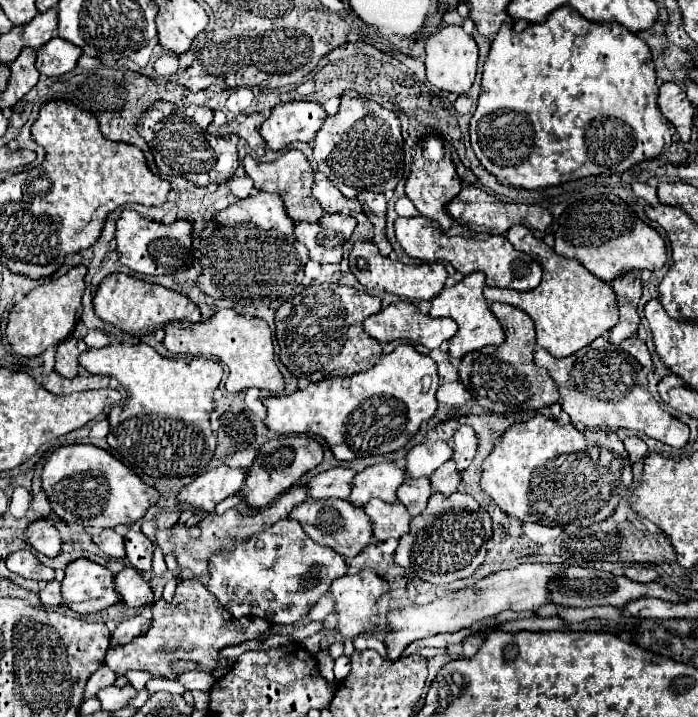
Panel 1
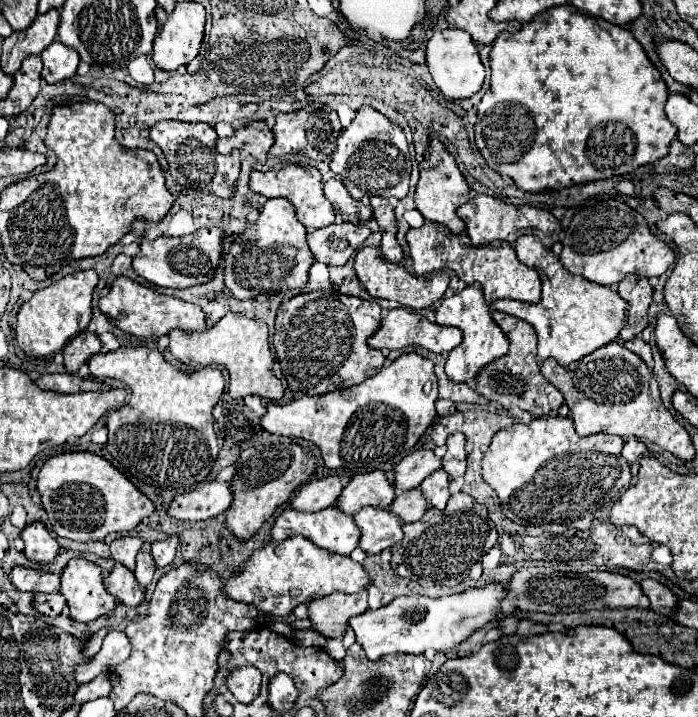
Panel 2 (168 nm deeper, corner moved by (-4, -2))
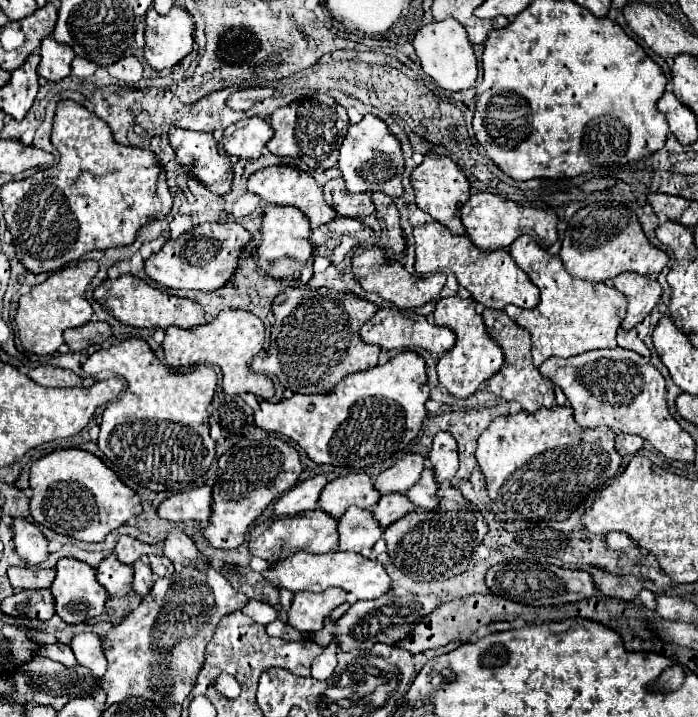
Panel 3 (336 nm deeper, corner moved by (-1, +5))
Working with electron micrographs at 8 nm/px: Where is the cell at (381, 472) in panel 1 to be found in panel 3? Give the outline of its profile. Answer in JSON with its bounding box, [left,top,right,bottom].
[318,472,380,518]

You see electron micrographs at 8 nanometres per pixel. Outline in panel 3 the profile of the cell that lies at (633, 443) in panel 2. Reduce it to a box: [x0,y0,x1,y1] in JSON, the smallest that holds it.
[616,434,644,456]

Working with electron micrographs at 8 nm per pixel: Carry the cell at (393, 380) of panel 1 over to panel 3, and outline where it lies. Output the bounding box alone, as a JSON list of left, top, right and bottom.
[254,352,430,470]

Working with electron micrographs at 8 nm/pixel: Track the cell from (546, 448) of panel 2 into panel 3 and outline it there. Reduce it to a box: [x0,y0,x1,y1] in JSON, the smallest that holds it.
[476,404,622,526]

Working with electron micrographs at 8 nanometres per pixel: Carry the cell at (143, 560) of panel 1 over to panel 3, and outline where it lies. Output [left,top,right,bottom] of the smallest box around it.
[132,560,154,596]

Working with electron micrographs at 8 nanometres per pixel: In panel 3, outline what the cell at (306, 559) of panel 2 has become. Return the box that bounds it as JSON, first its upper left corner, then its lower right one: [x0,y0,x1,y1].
[272,552,392,600]

